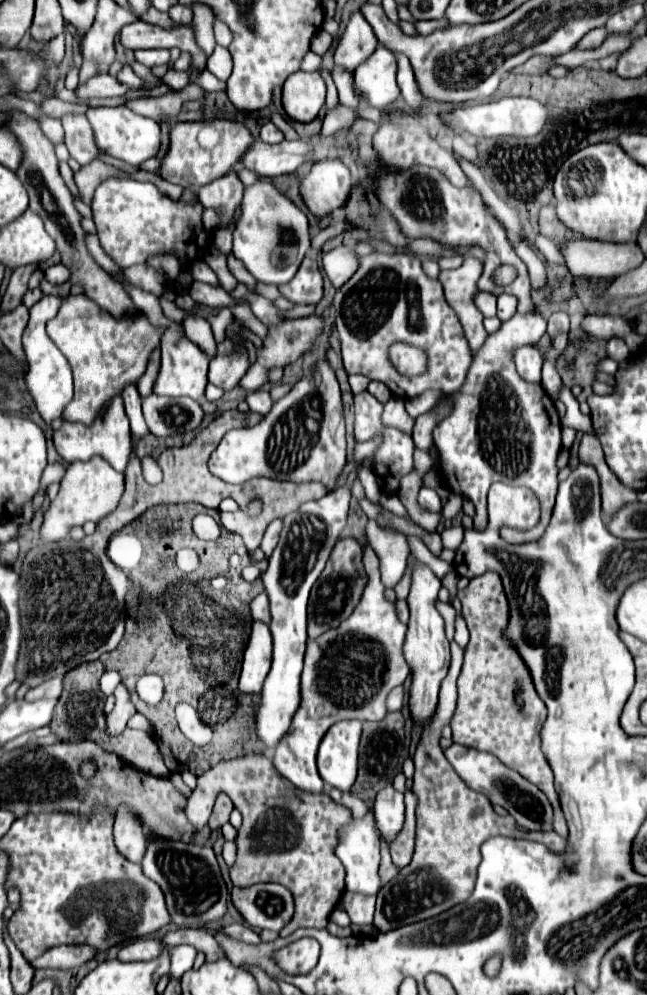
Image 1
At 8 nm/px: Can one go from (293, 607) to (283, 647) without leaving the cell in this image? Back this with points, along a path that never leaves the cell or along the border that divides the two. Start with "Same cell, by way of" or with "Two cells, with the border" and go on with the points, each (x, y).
Same cell, by way of (289, 626)

